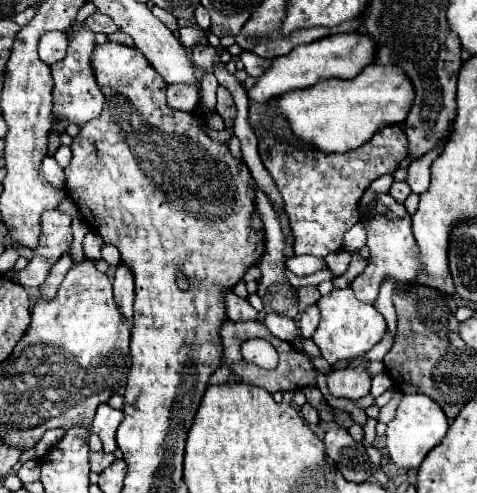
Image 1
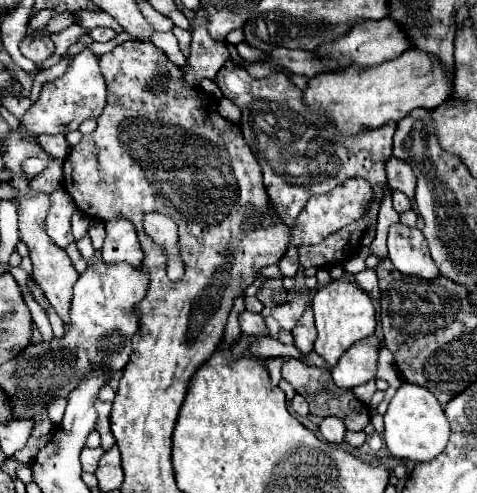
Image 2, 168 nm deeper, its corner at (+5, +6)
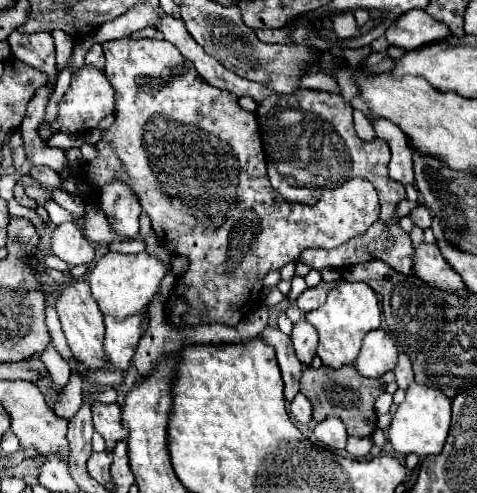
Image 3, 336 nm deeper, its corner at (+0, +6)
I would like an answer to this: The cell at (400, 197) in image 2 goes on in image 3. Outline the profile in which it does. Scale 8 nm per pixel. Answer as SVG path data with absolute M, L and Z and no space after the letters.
M424 204L416 206L416 208L410 212L410 218L412 218L412 222L414 222L416 226L420 226L420 228L428 228L430 222L432 222L430 212L428 212L428 208L426 208Z

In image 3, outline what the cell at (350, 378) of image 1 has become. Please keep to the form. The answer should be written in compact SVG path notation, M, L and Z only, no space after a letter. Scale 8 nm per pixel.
M378 328L366 334L362 350L354 362L354 368L364 378L380 378L388 370L394 370L396 358L398 350L394 340L382 328Z

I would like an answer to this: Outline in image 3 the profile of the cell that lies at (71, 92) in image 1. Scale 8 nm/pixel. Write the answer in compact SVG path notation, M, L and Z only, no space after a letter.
M84 64L72 76L72 84L58 104L56 118L52 122L42 122L38 128L38 134L42 140L48 140L56 132L70 132L70 134L88 132L88 130L96 128L98 122L102 118L110 116L112 112L114 112L114 88L110 88L110 82L106 80L106 76L102 76L100 68L92 68L90 64Z

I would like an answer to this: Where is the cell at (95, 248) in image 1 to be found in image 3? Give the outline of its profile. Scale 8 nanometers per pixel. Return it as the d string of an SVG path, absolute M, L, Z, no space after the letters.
M48 202L44 208L48 210L48 214L50 214L50 222L52 222L54 226L58 226L58 224L62 224L62 222L74 222L74 216L72 216L66 208L58 206L56 202Z

